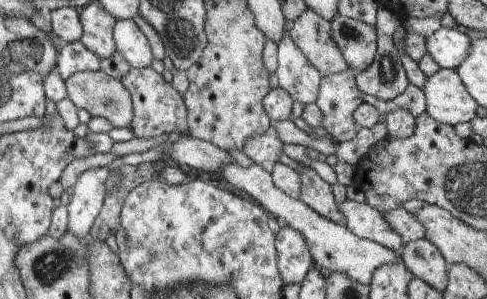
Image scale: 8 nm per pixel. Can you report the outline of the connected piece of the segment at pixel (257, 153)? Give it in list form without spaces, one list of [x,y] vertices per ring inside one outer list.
[[[271,123],[268,131],[263,135],[250,137],[245,141],[242,151],[251,161],[263,166],[271,174],[274,165],[283,155],[283,145],[276,133],[276,127]]]

